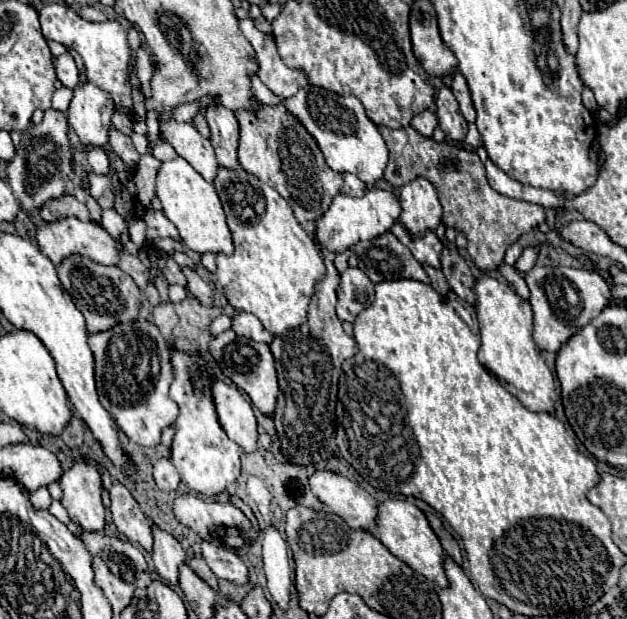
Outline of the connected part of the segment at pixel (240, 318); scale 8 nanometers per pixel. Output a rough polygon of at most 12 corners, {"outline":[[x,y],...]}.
{"outline":[[238,313],[232,331],[262,343],[272,343],[272,335],[256,315]]}

